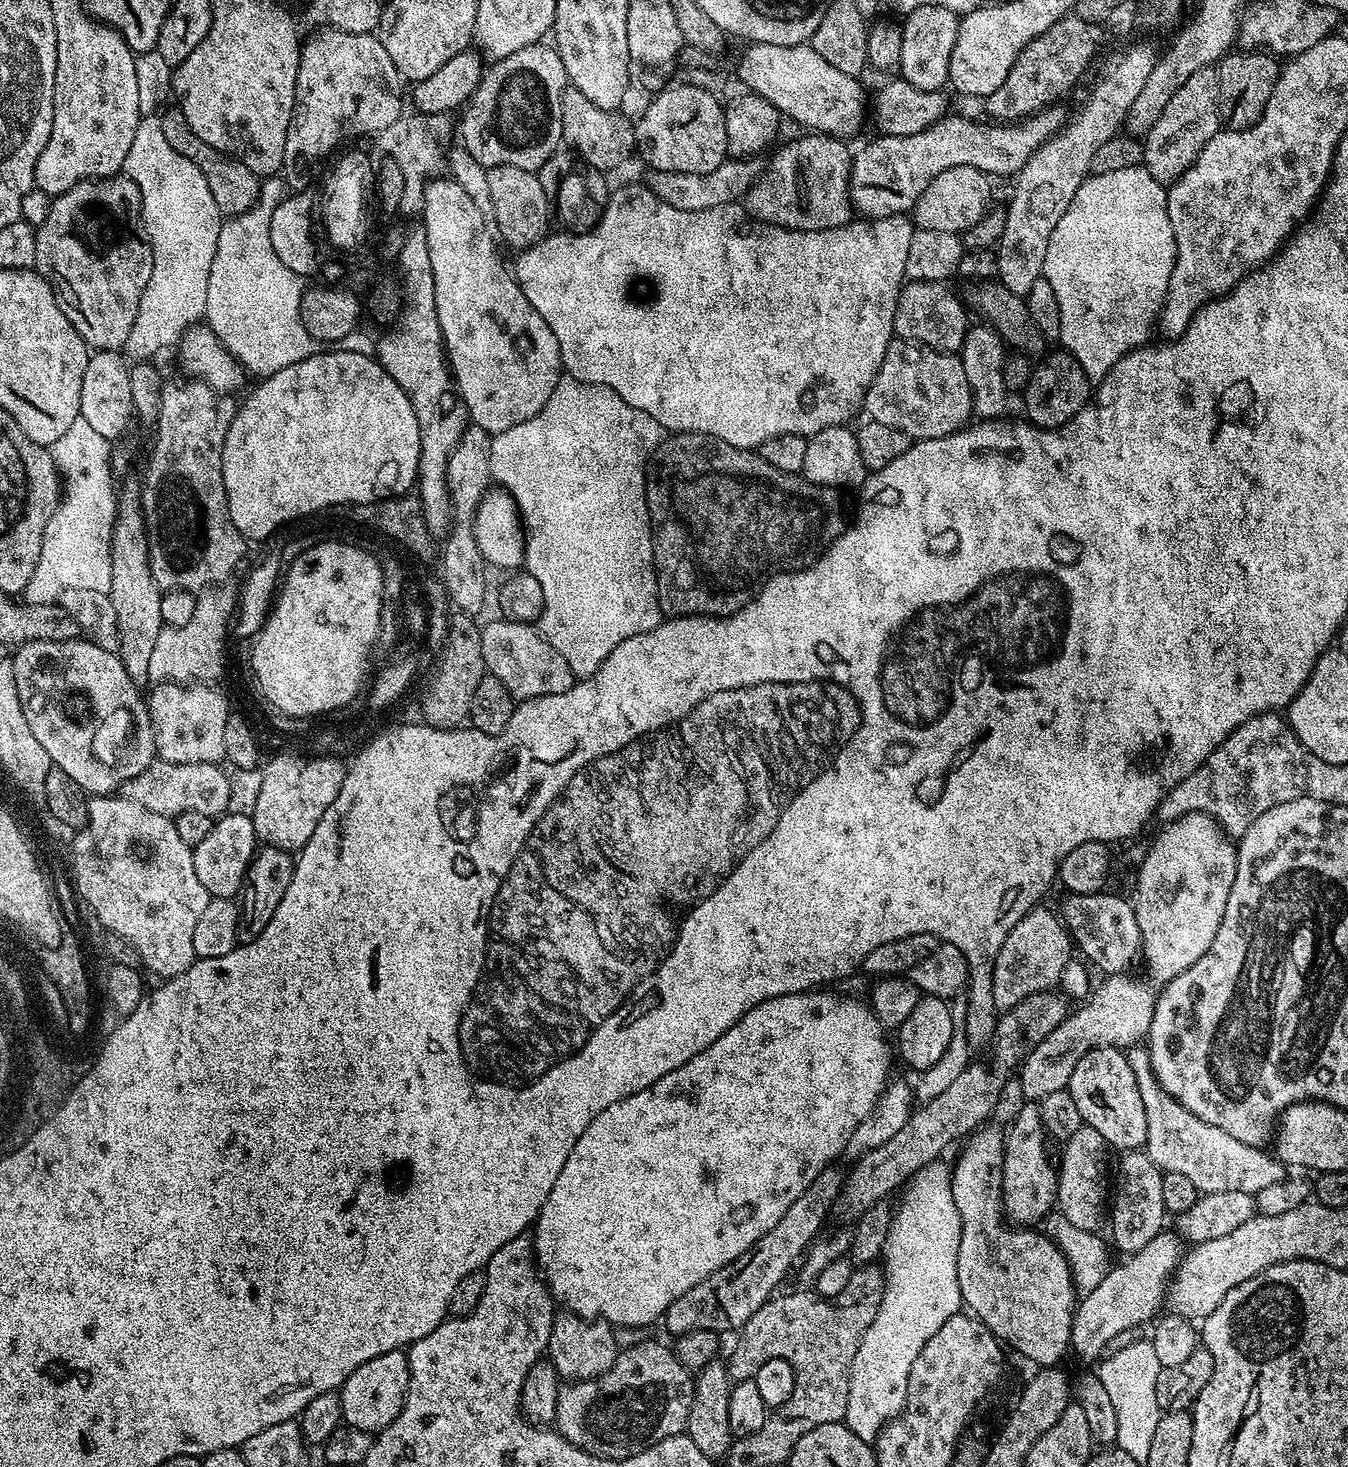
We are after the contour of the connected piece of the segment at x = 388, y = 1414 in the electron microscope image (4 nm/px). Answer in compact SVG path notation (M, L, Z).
M397 1350L370 1358L370 1362L358 1366L354 1374L344 1379L339 1389L343 1423L349 1429L359 1429L369 1434L379 1433L380 1429L390 1426L403 1410L404 1399L408 1397L408 1383L411 1380L407 1351Z

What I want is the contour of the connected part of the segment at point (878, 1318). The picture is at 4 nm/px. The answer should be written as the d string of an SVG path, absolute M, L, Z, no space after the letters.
M940 1163L919 1168L907 1181L904 1201L893 1214L892 1225L887 1225L882 1249L884 1282L880 1305L860 1339L858 1354L852 1363L846 1417L849 1428L875 1429L903 1407L914 1358L918 1358L922 1346L938 1334L940 1327L961 1311L956 1258L960 1252L962 1225L952 1197L949 1165Z

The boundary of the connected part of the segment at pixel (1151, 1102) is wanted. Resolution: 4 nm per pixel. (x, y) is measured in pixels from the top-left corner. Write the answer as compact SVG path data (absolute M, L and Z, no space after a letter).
M1129 1049L1126 1055L1131 1069L1134 1070L1134 1076L1138 1080L1143 1105L1146 1106L1147 1142L1144 1150L1157 1168L1164 1172L1185 1175L1202 1194L1205 1192L1229 1192L1232 1189L1238 1189L1240 1193L1255 1196L1262 1190L1285 1181L1287 1169L1279 1159L1274 1160L1270 1155L1262 1152L1264 1150L1261 1147L1238 1142L1236 1138L1231 1138L1230 1134L1226 1134L1224 1130L1219 1130L1218 1127L1202 1122L1196 1115L1192 1115L1185 1108L1179 1107L1171 1097L1165 1096L1153 1074L1147 1049L1138 1049Z

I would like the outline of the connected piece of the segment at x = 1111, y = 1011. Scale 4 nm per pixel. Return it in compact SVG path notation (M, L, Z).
M1108 974L1105 981L1079 1005L1076 1013L1065 1015L1049 1039L1031 1045L1023 1064L1019 1065L1020 1092L1025 1101L1041 1102L1054 1091L1067 1089L1068 1079L1086 1053L1095 1048L1127 1049L1135 1040L1143 1041L1152 1025L1156 1009L1155 991L1151 992L1140 980L1124 980Z

